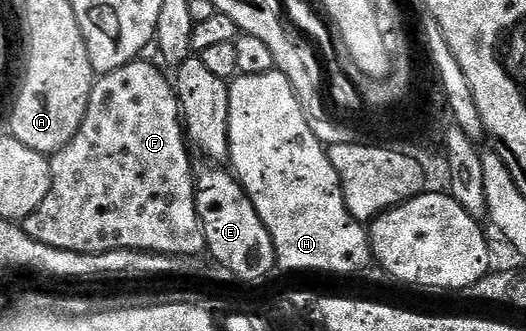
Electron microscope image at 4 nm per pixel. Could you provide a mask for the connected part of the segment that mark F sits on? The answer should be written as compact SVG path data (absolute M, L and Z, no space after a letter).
M138 59L127 63L123 67L119 67L115 71L110 73L102 73L93 82L93 90L89 96L89 102L87 103L87 111L83 115L83 123L79 127L79 131L75 135L75 139L71 139L71 143L67 143L67 147L63 147L58 153L52 154L50 160L50 191L46 195L46 198L42 202L37 204L37 208L30 214L28 218L23 221L23 228L27 235L31 235L31 239L35 239L39 243L43 243L47 247L59 247L63 251L75 251L76 253L106 253L107 251L139 251L140 253L162 253L168 257L195 257L206 252L205 247L205 236L201 230L201 220L197 214L197 208L195 207L195 195L197 194L197 187L195 184L195 168L189 162L189 153L191 154L190 146L187 144L187 138L185 136L185 126L181 119L181 104L177 101L177 90L175 88L174 82L169 81L152 65L151 62L145 61L146 59Z

